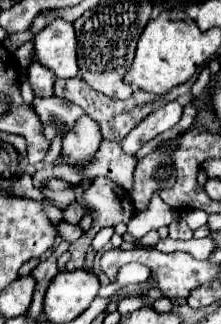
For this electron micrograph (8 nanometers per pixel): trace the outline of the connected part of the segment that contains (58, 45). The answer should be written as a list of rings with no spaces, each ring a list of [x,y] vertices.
[[[55,20],[43,28],[35,38],[37,62],[49,68],[55,78],[75,78],[79,74],[77,52],[75,52],[75,30],[65,20]]]

